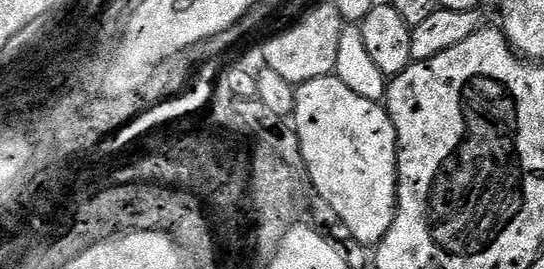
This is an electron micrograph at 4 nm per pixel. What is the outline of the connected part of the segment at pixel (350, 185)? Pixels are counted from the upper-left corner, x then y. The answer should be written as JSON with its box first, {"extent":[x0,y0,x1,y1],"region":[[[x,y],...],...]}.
{"extent":[293,76,399,248],"region":[[[336,76],[300,82],[295,94],[293,125],[300,138],[306,177],[311,177],[311,182],[315,185],[314,193],[323,197],[329,207],[337,212],[341,224],[345,224],[345,228],[353,232],[358,242],[368,248],[374,247],[387,235],[393,224],[399,196],[399,155],[395,129],[387,114],[386,105],[359,96]]]}

